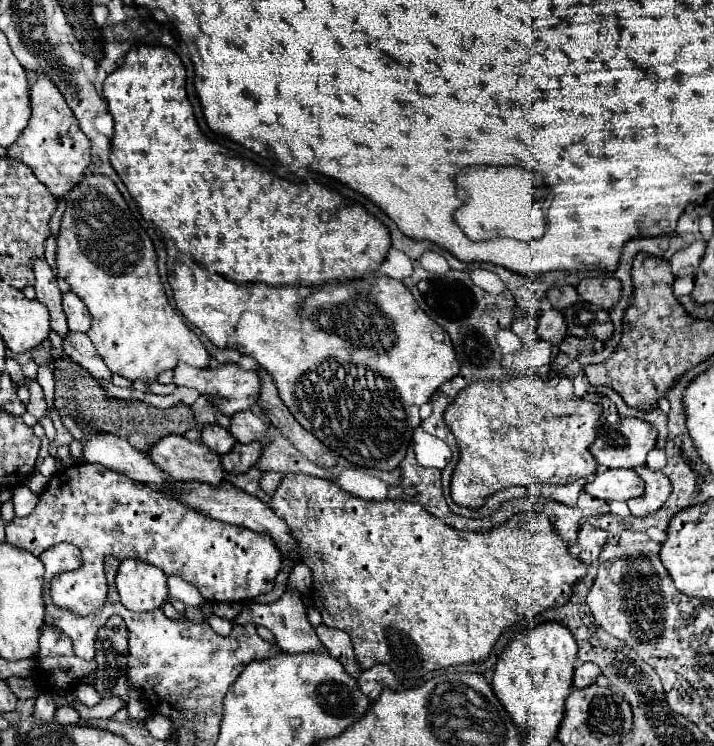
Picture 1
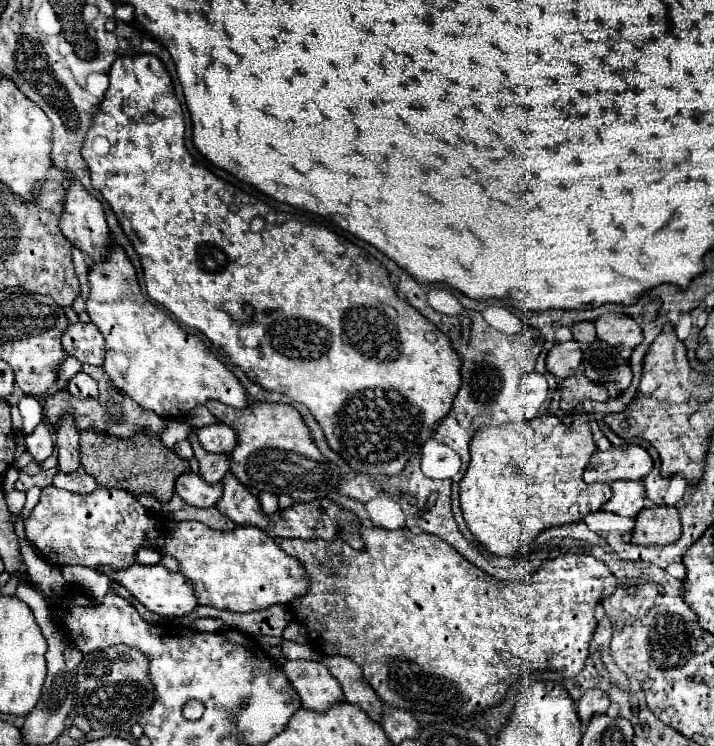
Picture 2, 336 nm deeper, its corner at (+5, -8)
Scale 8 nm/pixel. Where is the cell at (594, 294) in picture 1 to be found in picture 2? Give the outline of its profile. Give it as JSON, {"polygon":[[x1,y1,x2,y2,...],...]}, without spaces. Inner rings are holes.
{"polygon":[[625,314,599,316,595,320,595,328,597,328,597,336,617,350,635,348,643,340,641,328,635,324,631,316]]}

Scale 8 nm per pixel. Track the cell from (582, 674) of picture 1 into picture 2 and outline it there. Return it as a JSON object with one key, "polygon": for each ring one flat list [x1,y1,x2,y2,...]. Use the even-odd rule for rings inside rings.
{"polygon":[[591,688,589,692,585,692,585,696,581,696,581,700,577,700,577,714,583,724,587,724,589,718,597,712,605,714,607,708,609,708,609,696,599,688]]}

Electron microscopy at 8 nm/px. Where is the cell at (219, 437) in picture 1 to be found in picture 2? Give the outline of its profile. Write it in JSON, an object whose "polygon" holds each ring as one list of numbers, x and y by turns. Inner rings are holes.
{"polygon":[[189,432,187,440,191,442,191,446,193,446,193,450,195,450,195,458,199,460,199,466,201,466,199,472,201,472,201,476,203,476,209,484,219,482,219,480,225,476,225,472,229,470,229,460,231,460,231,458,229,458,227,454,209,454,209,452,205,452,205,448,201,448,195,432]]}

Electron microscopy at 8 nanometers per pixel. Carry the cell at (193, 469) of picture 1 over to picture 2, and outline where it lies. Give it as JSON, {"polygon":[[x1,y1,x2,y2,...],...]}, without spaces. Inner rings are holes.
{"polygon":[[185,472,177,478,175,492,191,506,211,508,221,498,223,486,219,482,217,484,205,484,205,480,201,480,201,474]]}

